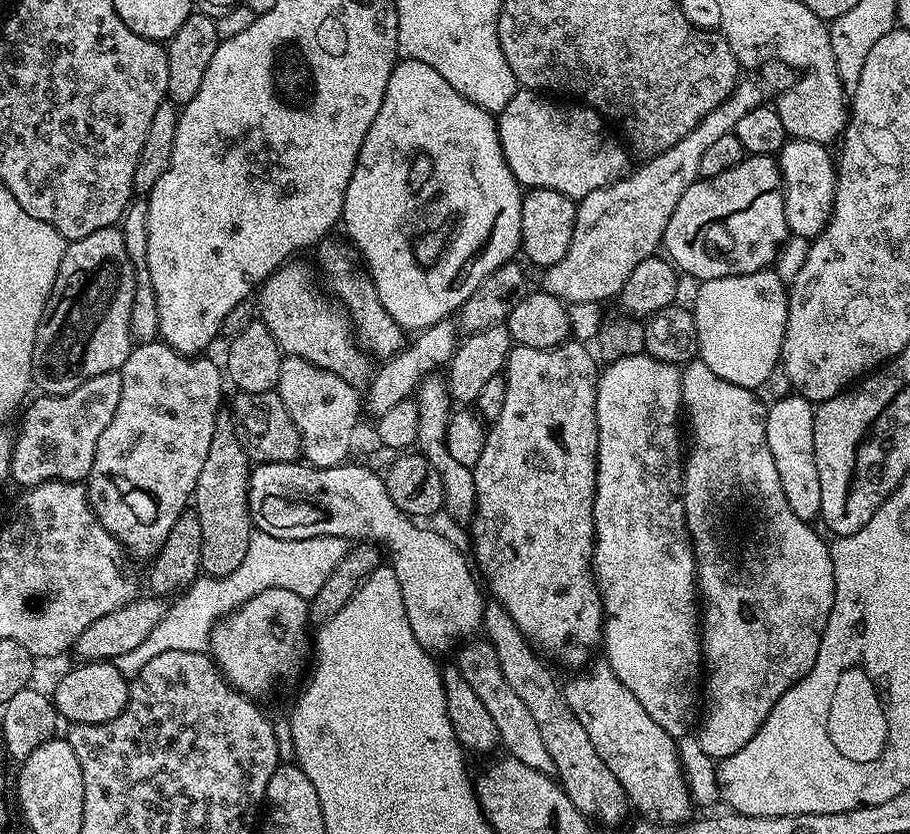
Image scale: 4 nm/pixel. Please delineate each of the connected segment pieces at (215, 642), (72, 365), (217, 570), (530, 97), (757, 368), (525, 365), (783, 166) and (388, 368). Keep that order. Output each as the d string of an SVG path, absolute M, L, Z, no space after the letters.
M273 586L270 590L262 590L262 594L254 594L254 598L247 600L241 608L216 623L216 629L212 631L210 652L220 671L224 673L224 679L233 688L246 696L261 698L275 684L284 684L287 680L296 680L300 675L305 675L310 664L308 631L308 600L300 597L292 588Z
M119 227L103 228L94 230L94 234L86 234L86 238L78 238L71 241L65 247L62 254L62 262L58 266L56 281L52 287L52 293L48 296L48 301L44 307L44 313L40 319L40 324L36 327L36 337L34 338L34 354L32 355L32 383L46 396L61 396L70 394L70 390L78 390L82 382L90 382L90 378L98 378L98 374L107 372L119 372L126 362L126 358L131 354L134 347L132 331L130 330L130 310L134 307L134 290L136 289L136 275L134 266L130 262L130 254L126 254L126 242L122 242L122 234Z
M221 414L216 418L214 438L210 438L210 450L206 453L202 474L198 474L194 497L198 526L202 526L200 566L205 576L234 574L242 558L246 558L246 550L250 547L250 538L254 531L248 505L249 483L250 461L246 450L242 450L238 442L236 426L232 423L231 415Z
M520 88L498 113L502 154L521 189L558 190L558 194L579 198L628 175L629 149L619 139L607 140L600 133L599 112L587 106L567 108L552 100Z
M765 270L746 274L745 276L731 276L730 278L718 278L706 280L699 285L696 292L696 304L698 309L698 340L732 340L732 348L728 352L708 352L706 365L720 378L732 382L743 388L759 389L772 378L780 361L782 342L786 334L786 318L788 317L789 289L785 281L774 270Z
M575 342L560 344L557 348L531 348L516 346L506 365L508 378L506 386L506 403L502 406L502 414L487 429L484 438L482 458L478 458L474 474L474 490L476 491L476 514L471 521L472 548L476 551L474 564L479 575L488 579L487 591L492 591L491 599L500 604L514 618L514 626L518 626L528 643L537 649L544 648L545 657L553 656L560 664L587 665L588 648L601 643L602 640L602 601L599 591L594 590L594 573L592 571L592 549L594 547L594 529L592 527L592 493L594 491L594 457L598 454L598 426L594 423L594 372L592 376L592 356L584 352L584 348Z
M789 139L778 153L780 173L784 176L786 222L788 223L788 231L791 235L815 238L828 225L828 220L832 216L834 194L836 193L836 169L834 167L833 157L828 157L828 152L829 149L818 142Z
M455 319L440 320L437 324L423 329L416 340L416 344L409 343L397 356L389 356L383 361L384 364L375 369L372 374L367 390L362 398L362 408L365 413L369 412L372 418L387 414L397 402L409 399L419 389L422 381L437 370L443 369L456 352L458 343L458 324Z

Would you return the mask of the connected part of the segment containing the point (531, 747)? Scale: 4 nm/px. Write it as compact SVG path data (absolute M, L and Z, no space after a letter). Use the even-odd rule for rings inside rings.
M476 638L465 643L455 656L454 667L460 671L462 678L466 678L466 682L470 682L471 688L498 725L503 751L518 758L518 762L526 762L526 766L533 770L552 776L556 770L554 758L550 758L550 753L546 751L542 734L538 734L538 725L534 723L534 718L530 718L530 710L526 710L526 702L522 702L522 698L518 698L514 690L510 690L510 682L506 682L506 674L502 674L502 666L498 664L498 654L494 654L494 646L487 639Z

